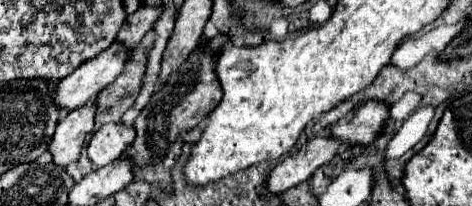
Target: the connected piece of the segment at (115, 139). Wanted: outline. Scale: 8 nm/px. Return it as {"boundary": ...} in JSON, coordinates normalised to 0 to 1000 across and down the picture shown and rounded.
{"boundary":[[[263,597],[216,607],[191,675],[186,762],[203,811],[220,811],[258,762],[258,743],[284,694],[284,665],[284,617]]]}

